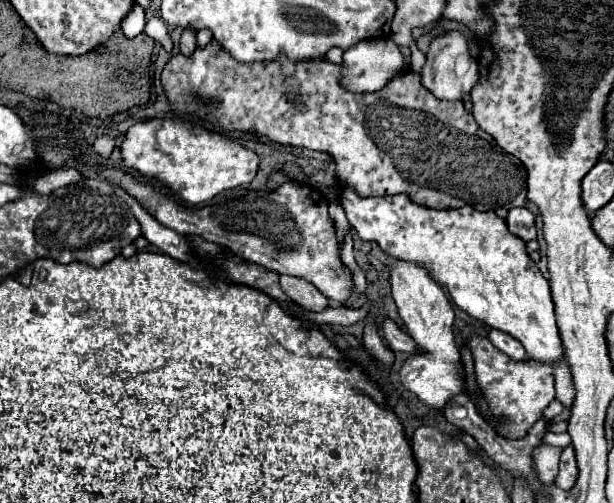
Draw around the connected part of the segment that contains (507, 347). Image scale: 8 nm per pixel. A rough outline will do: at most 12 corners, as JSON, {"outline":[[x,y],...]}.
{"outline":[[491,329],[489,341],[515,361],[529,359],[523,345],[499,329]]}

